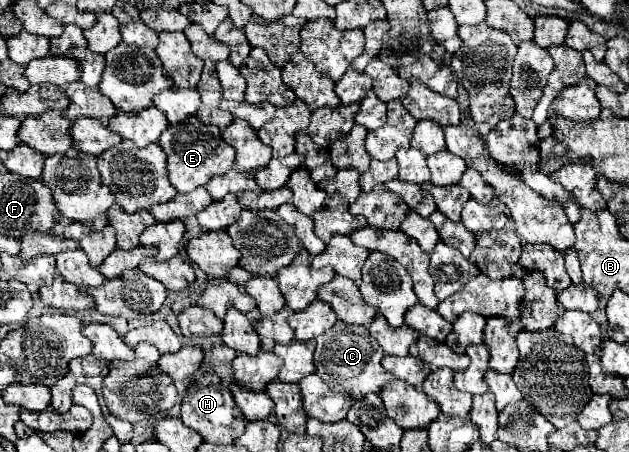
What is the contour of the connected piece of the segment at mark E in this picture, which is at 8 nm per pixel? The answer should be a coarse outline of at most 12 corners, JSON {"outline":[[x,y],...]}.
{"outline":[[198,116],[168,126],[170,184],[186,194],[234,166],[220,128]]}

